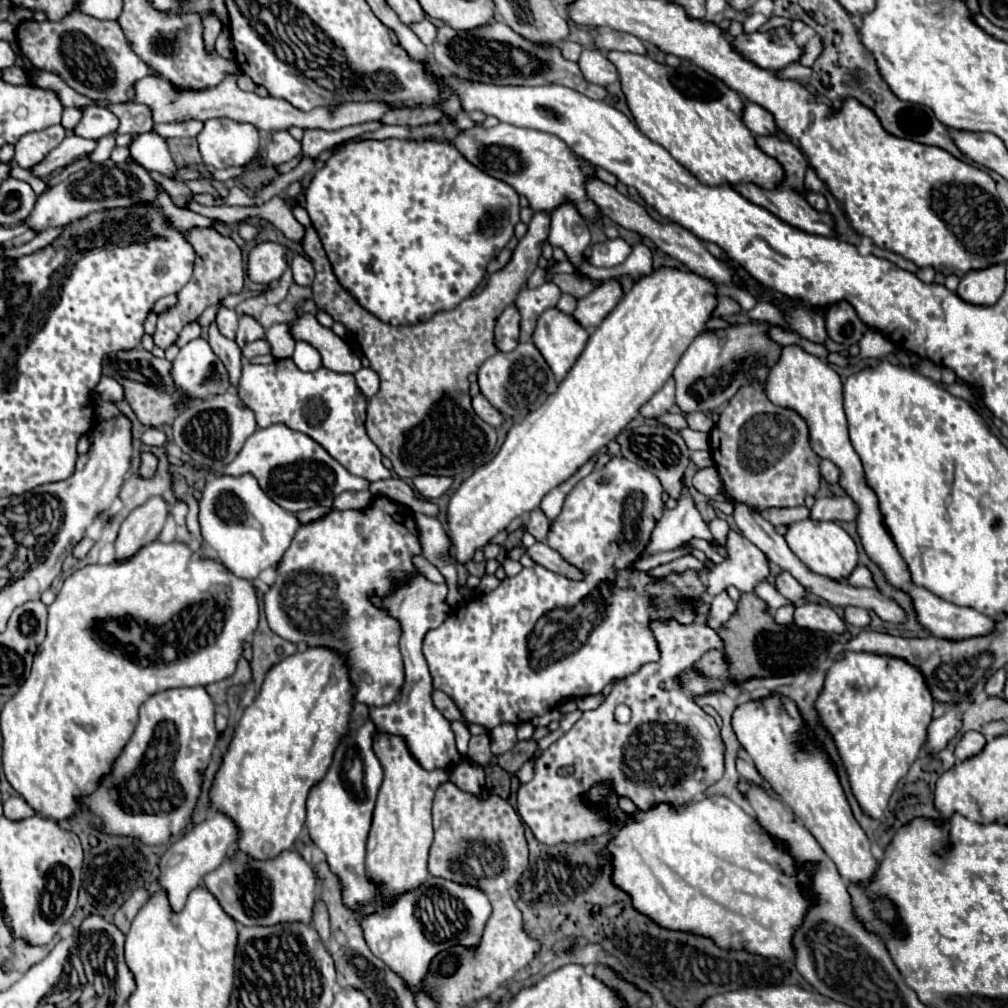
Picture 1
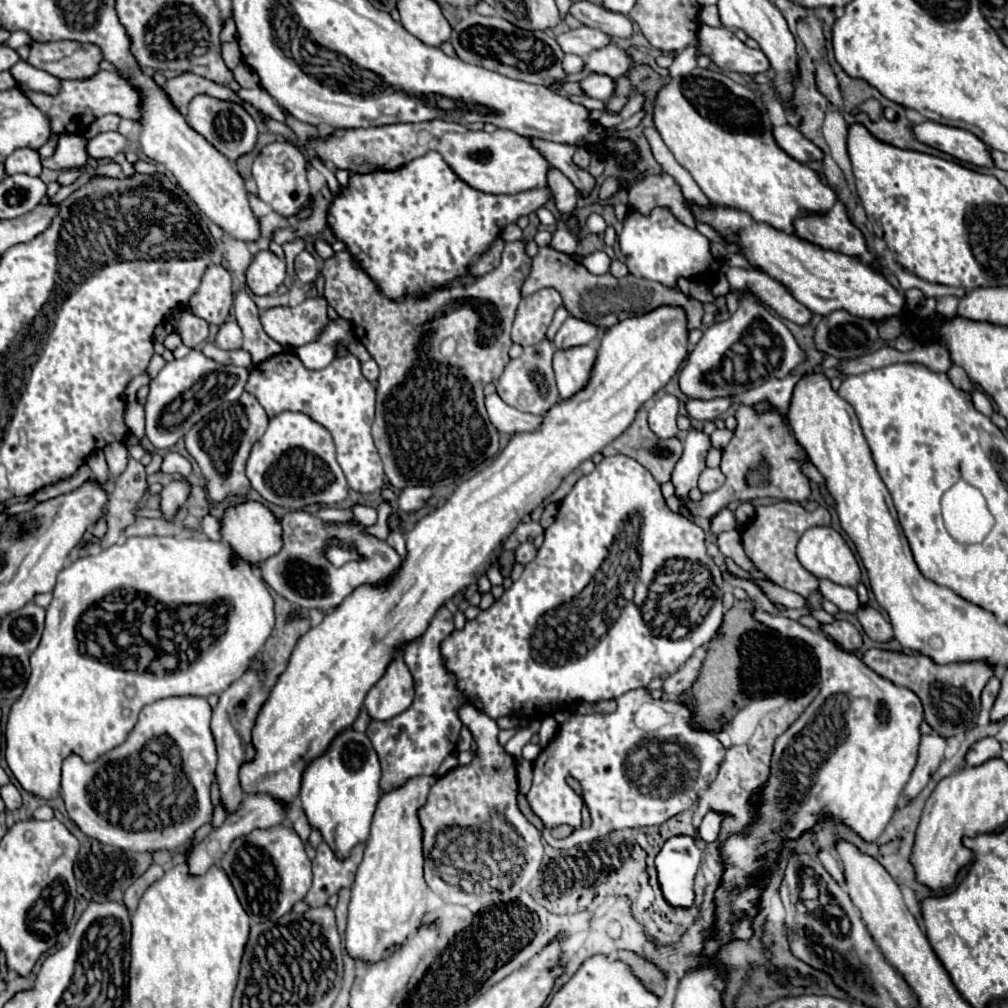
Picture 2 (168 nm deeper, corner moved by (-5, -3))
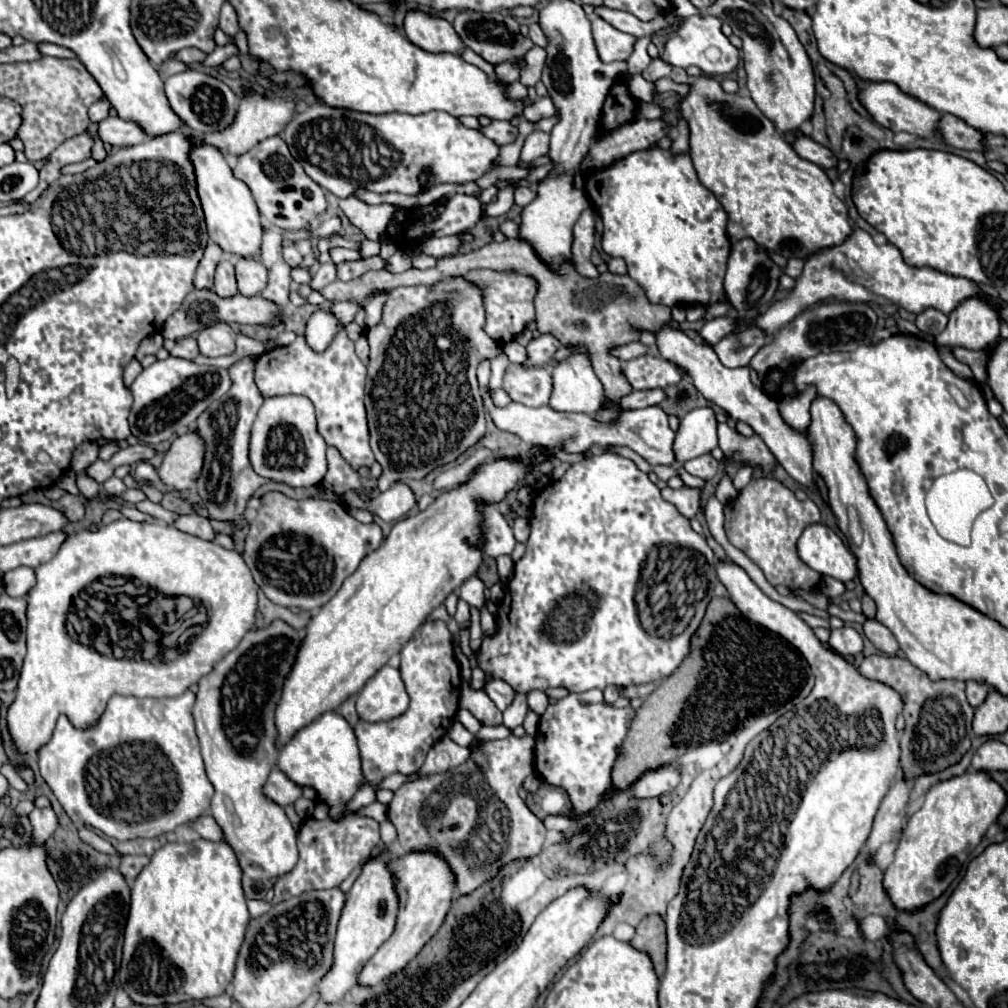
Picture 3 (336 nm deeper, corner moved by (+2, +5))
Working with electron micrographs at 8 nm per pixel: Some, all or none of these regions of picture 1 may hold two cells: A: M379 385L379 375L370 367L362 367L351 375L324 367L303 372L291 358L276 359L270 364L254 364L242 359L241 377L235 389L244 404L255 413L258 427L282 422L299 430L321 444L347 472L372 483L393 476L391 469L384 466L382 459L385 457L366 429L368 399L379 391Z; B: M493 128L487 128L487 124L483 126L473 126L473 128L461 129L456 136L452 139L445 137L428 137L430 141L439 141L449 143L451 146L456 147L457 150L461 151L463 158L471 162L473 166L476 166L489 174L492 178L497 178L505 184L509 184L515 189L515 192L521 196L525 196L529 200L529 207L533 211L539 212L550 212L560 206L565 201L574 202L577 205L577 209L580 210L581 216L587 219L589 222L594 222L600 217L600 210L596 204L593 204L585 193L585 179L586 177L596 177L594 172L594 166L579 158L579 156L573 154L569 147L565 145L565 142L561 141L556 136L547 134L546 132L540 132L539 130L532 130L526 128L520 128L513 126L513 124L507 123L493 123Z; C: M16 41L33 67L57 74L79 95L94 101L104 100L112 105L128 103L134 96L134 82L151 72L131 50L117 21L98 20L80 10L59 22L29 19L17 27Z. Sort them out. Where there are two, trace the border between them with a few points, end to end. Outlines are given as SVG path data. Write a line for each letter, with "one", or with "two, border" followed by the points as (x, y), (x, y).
A: two, border (354, 375), (356, 385), (368, 398)
B: one
C: one

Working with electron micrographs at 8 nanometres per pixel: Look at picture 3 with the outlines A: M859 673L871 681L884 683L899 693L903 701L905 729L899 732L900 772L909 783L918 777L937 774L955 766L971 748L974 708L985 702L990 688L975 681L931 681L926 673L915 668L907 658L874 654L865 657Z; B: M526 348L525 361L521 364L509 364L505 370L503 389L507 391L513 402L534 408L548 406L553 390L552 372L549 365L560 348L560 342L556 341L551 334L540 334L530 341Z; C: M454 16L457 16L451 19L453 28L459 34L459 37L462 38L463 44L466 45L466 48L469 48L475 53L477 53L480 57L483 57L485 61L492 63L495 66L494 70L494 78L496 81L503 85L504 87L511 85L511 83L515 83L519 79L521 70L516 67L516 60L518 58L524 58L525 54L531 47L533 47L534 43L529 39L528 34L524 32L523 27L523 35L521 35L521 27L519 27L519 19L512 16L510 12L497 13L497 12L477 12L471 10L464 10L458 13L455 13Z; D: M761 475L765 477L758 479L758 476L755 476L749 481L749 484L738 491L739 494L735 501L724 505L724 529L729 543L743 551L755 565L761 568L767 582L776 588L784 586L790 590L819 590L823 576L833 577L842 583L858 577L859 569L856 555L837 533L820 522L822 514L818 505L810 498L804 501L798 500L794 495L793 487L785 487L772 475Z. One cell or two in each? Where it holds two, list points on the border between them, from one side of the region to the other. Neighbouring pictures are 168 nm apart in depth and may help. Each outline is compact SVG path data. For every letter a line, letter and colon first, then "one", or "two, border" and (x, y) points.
A: two, border (966, 682), (966, 701), (973, 708)
B: two, border (519, 364), (523, 367), (548, 367)
C: one
D: two, border (819, 522), (810, 524), (800, 534), (796, 548), (797, 554), (807, 564), (824, 575)

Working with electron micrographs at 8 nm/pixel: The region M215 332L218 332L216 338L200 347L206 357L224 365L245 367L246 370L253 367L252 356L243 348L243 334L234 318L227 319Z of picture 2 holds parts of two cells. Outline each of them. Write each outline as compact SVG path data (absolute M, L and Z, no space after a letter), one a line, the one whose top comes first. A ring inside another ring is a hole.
M234 318L227 319L215 332L218 332L218 335L213 337L213 340L218 347L225 350L243 348L243 334Z
M214 340L207 341L200 348L206 357L210 357L210 359L214 359L214 361L218 361L218 363L223 363L224 365L245 367L246 370L249 370L254 365L252 356L244 348L225 350L215 345Z

